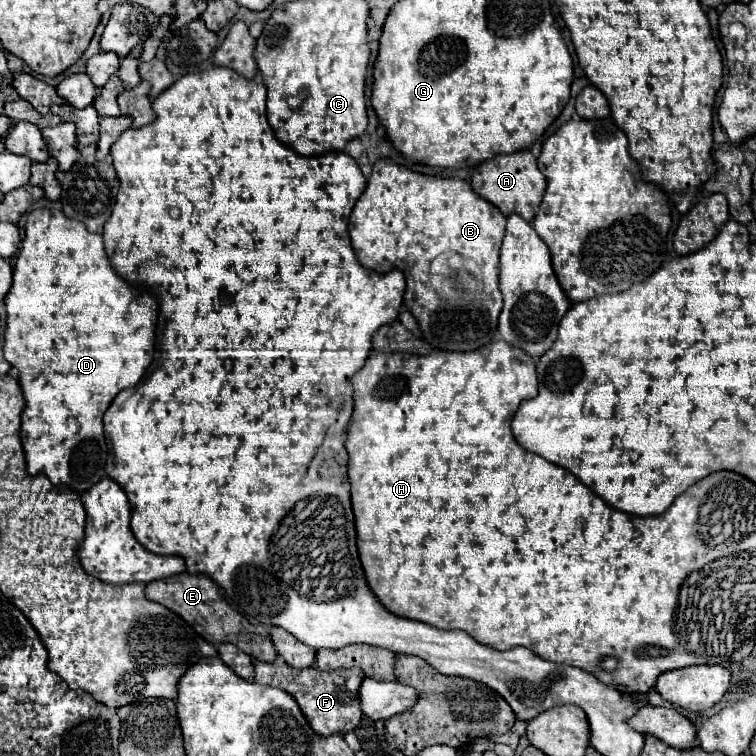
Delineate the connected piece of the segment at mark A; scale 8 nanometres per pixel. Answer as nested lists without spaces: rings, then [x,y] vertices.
[[[520,150],[512,154],[498,154],[492,160],[486,160],[476,166],[472,174],[472,188],[478,192],[484,200],[498,206],[498,210],[504,216],[520,214],[524,220],[532,222],[536,216],[536,210],[542,202],[544,190],[546,190],[546,176],[538,170],[536,158],[530,150]]]

